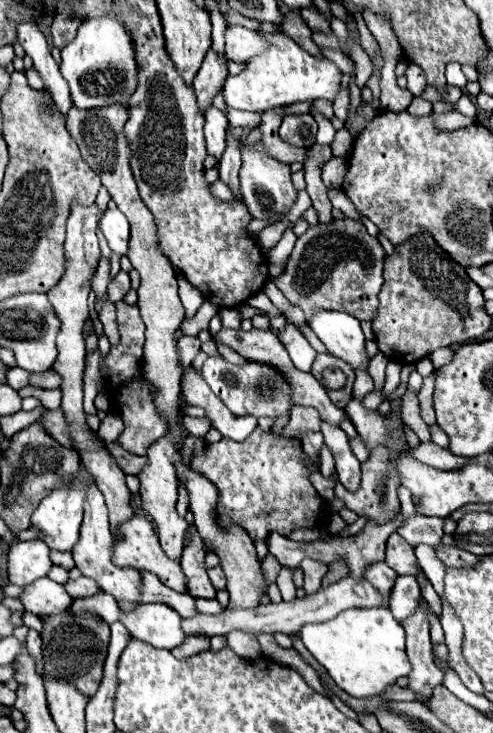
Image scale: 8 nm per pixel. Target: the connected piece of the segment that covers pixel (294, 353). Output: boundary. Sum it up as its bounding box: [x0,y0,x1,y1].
[278,323,318,371]

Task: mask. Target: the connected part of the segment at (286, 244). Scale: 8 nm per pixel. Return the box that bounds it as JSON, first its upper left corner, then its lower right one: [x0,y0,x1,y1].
[268,227,296,265]

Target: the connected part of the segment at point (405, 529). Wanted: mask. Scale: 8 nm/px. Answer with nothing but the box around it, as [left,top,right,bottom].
[397,486,444,547]

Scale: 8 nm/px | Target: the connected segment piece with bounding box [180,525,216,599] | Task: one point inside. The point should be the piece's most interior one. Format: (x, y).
(198, 584)

